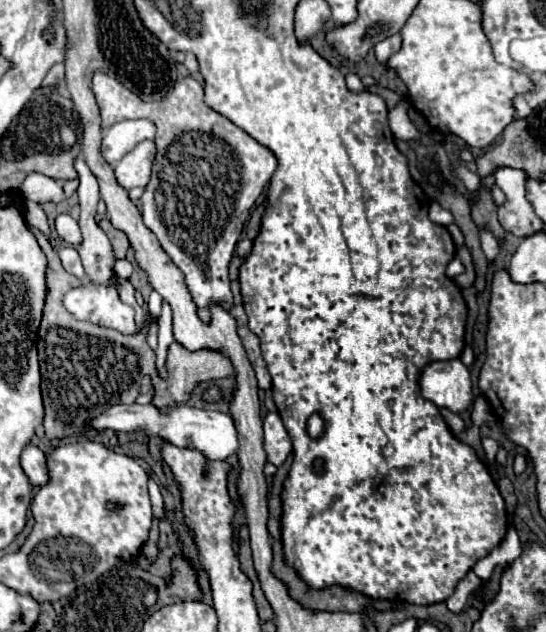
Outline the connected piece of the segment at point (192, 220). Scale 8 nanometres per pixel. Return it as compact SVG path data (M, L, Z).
M97 71L93 75L93 95L101 113L103 129L125 121L125 119L151 119L157 127L155 135L155 161L151 181L147 183L141 195L141 215L145 225L155 233L163 251L171 257L171 261L183 271L187 291L191 293L193 303L197 305L197 315L203 323L211 323L211 307L221 303L233 303L231 289L229 289L229 261L235 253L235 245L241 237L243 225L249 217L249 209L253 207L255 199L261 195L265 185L269 183L277 159L269 149L259 145L251 139L245 131L235 127L229 119L215 113L203 103L203 85L197 83L193 77L185 77L179 81L171 91L169 97L161 101L143 101L137 93L127 89L117 79Z

